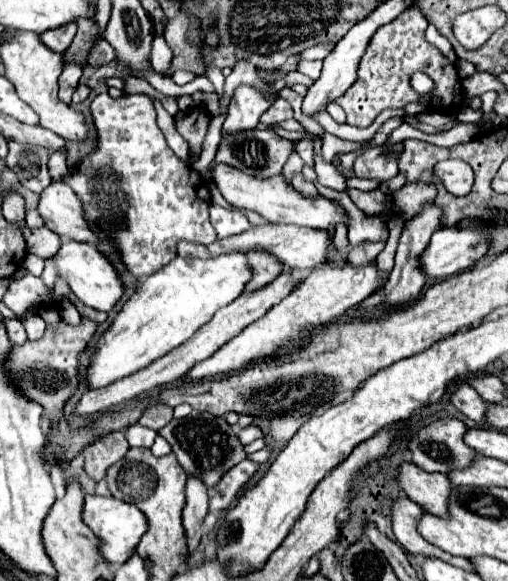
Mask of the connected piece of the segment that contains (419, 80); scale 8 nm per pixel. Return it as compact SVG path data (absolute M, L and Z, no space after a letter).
M415 73L415 75L411 77L411 85L413 85L413 89L415 89L417 93L423 93L423 95L427 95L427 93L433 89L433 81L431 81L425 73Z

